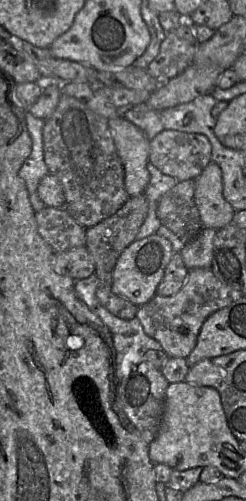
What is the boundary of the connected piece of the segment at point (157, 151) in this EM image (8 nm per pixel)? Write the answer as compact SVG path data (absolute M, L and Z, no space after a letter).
M163 130L150 140L149 163L177 181L195 180L211 161L211 143L205 135Z

